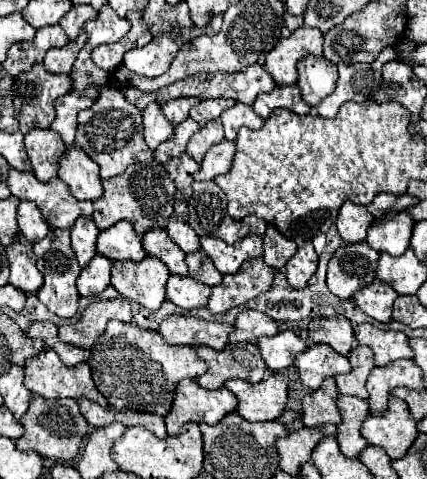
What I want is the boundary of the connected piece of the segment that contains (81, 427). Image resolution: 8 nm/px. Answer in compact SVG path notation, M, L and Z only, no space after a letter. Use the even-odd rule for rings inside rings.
M32 396L30 410L24 414L24 418L20 422L26 428L26 432L24 432L22 438L16 440L18 450L24 450L24 452L32 450L32 452L38 452L44 458L58 460L58 462L76 460L84 440L92 432L88 422L86 422L86 418L82 416L82 412L78 408L78 402L72 400L72 398L46 400L42 396Z

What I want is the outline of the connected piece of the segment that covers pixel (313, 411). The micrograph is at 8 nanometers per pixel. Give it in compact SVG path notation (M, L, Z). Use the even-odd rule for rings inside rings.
M326 378L326 382L312 394L308 394L302 400L302 422L308 428L316 428L316 426L326 426L326 424L340 424L342 416L340 410L336 406L338 400L338 388L334 378Z

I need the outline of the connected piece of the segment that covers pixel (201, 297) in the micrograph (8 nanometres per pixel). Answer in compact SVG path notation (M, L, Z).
M170 276L168 284L166 284L166 296L182 310L196 310L196 308L206 306L206 300L210 296L210 286L200 284L200 282L192 280L190 276L186 276L186 278Z

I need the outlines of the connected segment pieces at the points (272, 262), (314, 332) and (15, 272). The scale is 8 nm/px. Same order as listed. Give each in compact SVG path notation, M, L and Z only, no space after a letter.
M270 226L262 238L264 238L264 256L262 256L264 262L274 270L282 270L286 262L296 254L296 242L278 234L278 230Z
M338 316L338 318L314 318L308 324L308 334L314 344L328 344L338 354L348 356L360 342L354 338L352 324Z
M16 234L14 242L6 248L6 254L10 262L8 282L26 294L38 292L42 288L42 274L36 268L32 244L22 234Z

